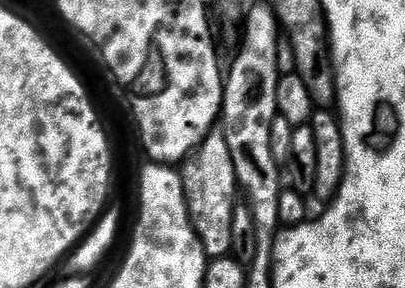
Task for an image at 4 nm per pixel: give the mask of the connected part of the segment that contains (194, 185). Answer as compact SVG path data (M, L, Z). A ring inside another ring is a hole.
M212 131L204 137L202 145L182 162L181 176L187 215L191 218L191 228L203 244L203 252L211 259L228 256L232 252L231 244L237 241L234 235L237 182L233 155L229 155L229 143L225 143L222 132Z

